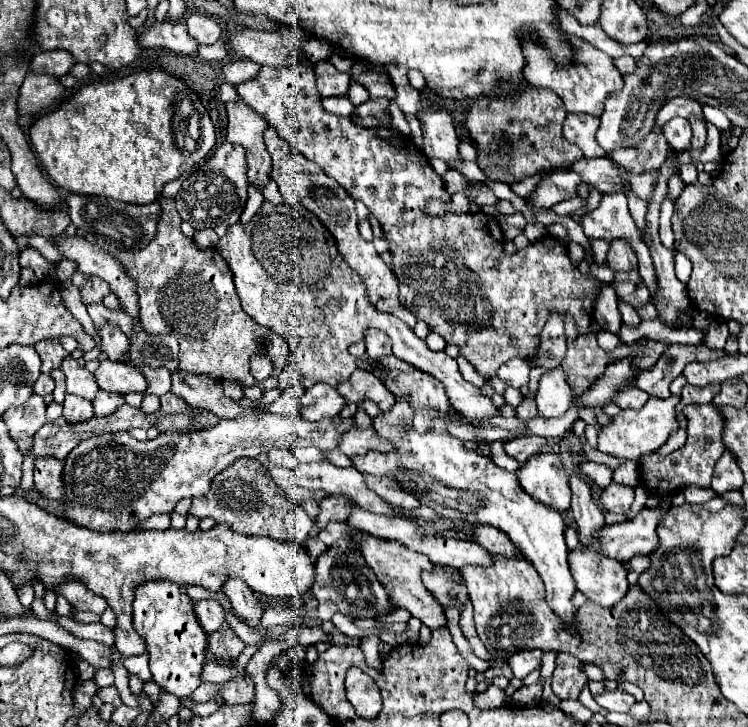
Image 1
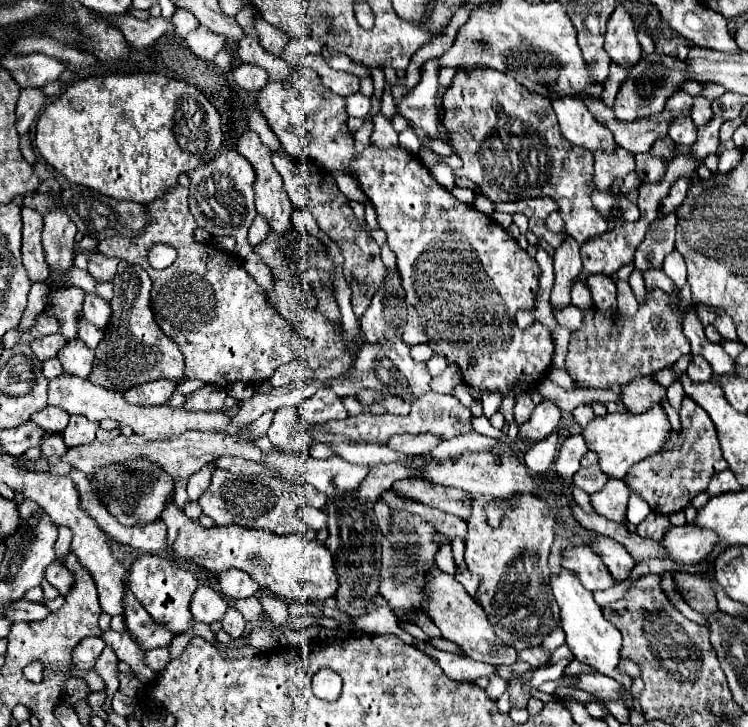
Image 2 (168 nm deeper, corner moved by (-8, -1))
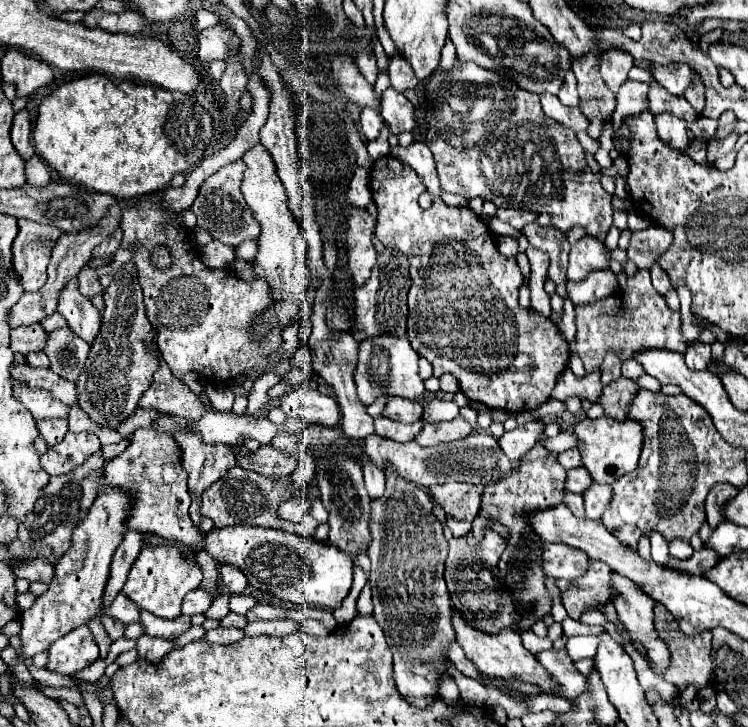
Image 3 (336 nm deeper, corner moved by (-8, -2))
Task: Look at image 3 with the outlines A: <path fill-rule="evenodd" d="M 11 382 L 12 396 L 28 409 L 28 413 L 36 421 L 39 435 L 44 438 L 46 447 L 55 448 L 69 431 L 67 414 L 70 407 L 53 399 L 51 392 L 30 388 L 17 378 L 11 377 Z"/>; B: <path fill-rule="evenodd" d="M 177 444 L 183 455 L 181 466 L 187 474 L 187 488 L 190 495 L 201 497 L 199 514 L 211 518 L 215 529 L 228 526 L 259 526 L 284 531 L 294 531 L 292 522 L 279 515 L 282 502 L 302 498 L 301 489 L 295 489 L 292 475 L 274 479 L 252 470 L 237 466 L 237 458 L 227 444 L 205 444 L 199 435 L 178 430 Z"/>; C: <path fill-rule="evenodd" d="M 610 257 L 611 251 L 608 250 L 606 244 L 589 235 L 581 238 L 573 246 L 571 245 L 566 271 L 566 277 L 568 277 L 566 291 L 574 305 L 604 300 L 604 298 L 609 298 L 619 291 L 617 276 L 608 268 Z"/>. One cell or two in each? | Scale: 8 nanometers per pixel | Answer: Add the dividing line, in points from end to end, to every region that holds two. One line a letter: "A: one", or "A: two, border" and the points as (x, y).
A: two, border (66, 418), (52, 417), (40, 419), (36, 422)
B: two, border (236, 464), (224, 475), (216, 479), (201, 496)
C: two, border (608, 269), (596, 269), (590, 271), (581, 279), (568, 281)

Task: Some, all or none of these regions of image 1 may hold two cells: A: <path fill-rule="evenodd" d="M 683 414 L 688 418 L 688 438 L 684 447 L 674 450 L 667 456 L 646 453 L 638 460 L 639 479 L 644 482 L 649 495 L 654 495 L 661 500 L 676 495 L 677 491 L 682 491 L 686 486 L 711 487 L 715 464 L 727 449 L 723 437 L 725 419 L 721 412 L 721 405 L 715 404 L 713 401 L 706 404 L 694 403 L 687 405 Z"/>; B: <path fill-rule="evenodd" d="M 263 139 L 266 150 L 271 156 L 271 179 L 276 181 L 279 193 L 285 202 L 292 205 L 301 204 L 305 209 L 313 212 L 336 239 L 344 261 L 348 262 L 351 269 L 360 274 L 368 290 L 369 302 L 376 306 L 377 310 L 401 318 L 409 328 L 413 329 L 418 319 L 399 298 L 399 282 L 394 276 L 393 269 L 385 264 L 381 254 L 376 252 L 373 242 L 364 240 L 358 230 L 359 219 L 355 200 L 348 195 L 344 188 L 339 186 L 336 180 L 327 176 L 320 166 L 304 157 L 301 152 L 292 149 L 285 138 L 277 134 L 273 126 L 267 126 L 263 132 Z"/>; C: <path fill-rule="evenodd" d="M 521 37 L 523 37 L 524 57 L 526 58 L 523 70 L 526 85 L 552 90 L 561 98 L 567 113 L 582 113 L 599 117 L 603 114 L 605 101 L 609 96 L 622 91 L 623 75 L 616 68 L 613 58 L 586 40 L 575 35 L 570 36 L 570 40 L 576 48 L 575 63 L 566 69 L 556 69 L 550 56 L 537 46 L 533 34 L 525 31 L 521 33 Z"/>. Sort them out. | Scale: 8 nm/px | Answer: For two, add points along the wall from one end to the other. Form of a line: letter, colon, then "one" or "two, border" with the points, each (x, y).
A: one
B: one
C: one

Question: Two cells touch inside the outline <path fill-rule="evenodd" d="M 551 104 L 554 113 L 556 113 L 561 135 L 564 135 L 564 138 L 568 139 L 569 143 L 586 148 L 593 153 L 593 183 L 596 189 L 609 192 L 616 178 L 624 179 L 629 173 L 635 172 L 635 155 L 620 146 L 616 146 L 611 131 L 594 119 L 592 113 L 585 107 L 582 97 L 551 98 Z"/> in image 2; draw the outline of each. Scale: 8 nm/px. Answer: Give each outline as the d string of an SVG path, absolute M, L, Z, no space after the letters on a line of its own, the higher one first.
M582 97L551 98L551 104L556 113L561 135L564 135L569 143L586 148L593 154L596 151L609 154L615 151L617 146L611 131L594 119L592 113L585 107Z
M617 146L610 154L596 151L594 157L594 179L595 188L609 192L616 178L625 178L629 173L635 172L635 155Z

